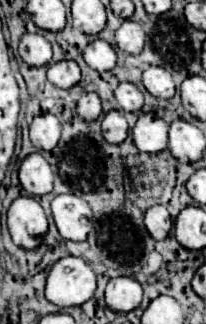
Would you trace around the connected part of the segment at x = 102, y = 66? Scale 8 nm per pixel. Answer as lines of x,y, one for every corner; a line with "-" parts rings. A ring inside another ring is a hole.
93,40
85,52
83,52
83,58
85,62
97,70
97,72
107,72
111,68
115,68
115,60
117,60
117,54
115,54
115,48
105,42
105,40

